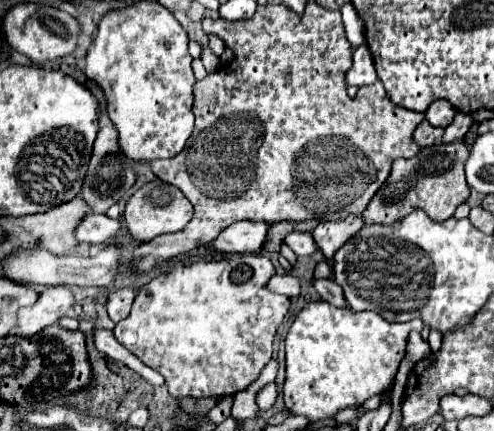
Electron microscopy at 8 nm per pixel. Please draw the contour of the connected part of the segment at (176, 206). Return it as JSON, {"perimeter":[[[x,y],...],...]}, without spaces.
{"perimeter":[[[154,179],[150,183],[144,183],[126,203],[124,209],[124,221],[130,231],[130,235],[136,241],[150,241],[162,233],[172,233],[188,225],[192,219],[192,203],[178,191],[178,187],[170,183],[162,183],[160,179]]]}

